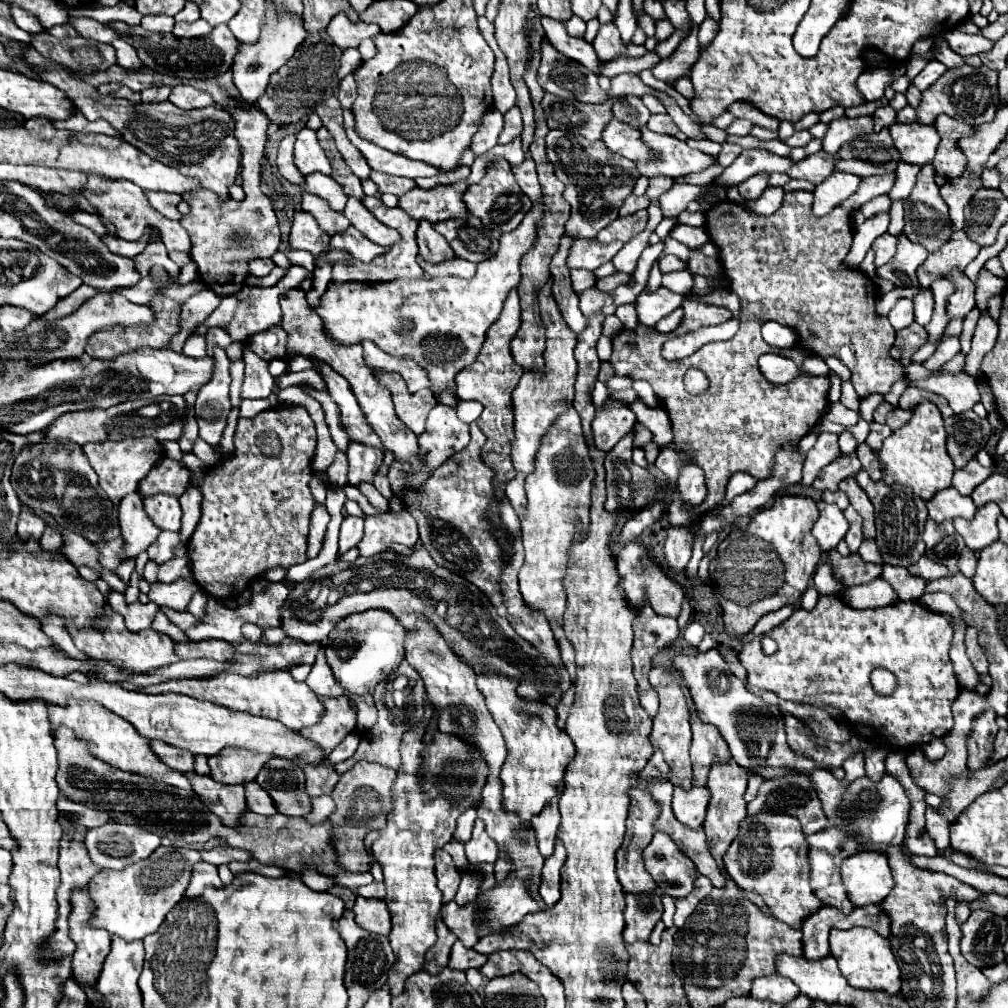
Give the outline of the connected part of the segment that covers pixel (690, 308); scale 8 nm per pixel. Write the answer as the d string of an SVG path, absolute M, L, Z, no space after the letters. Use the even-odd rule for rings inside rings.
M686 297L682 303L684 317L682 317L682 329L698 329L706 325L720 325L730 319L730 311L724 307L708 305L702 301L696 301L692 297Z

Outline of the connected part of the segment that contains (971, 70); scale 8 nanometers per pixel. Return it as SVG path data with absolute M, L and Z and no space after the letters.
M962 65L956 69L948 69L928 91L922 93L922 101L916 109L918 123L932 125L934 119L942 113L958 119L968 119L974 115L974 127L982 123L990 123L996 117L996 111L1000 107L998 99L998 73L988 67L970 67Z

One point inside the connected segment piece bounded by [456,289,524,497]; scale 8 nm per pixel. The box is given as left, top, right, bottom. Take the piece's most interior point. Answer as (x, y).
(491, 379)

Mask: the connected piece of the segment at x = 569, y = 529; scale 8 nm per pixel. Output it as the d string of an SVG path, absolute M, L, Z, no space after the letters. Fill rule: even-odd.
M570 409L560 415L554 427L546 433L536 455L536 469L526 477L528 509L526 519L520 523L526 563L518 573L518 581L526 607L548 619L552 619L554 609L562 607L562 599L566 597L564 577L572 539L576 533L586 533L590 525L590 489L596 473L586 447L580 415Z

